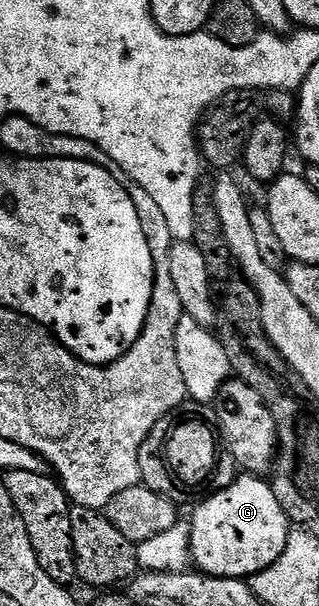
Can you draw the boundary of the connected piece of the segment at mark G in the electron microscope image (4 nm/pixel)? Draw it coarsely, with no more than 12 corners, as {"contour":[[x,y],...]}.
{"contour":[[239,476],[195,508],[193,564],[249,579],[292,522],[273,484]]}

